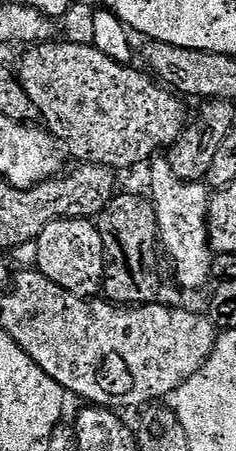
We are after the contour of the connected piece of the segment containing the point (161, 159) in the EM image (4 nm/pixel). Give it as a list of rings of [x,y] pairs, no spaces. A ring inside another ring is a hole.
[[[159,154],[150,161],[151,192],[149,199],[155,205],[159,235],[165,245],[165,252],[175,259],[175,264],[183,273],[179,284],[185,291],[191,292],[199,276],[210,273],[213,268],[213,248],[209,243],[209,225],[207,209],[211,203],[212,193],[206,183],[194,180],[182,180],[173,174],[166,155]]]

